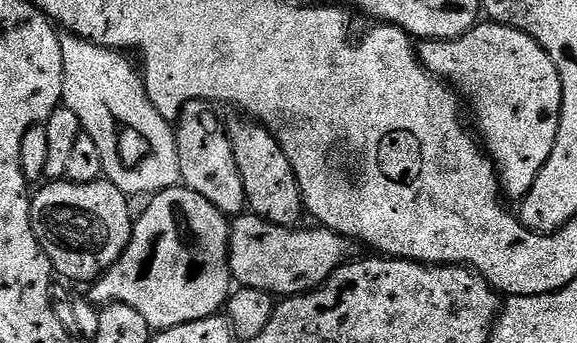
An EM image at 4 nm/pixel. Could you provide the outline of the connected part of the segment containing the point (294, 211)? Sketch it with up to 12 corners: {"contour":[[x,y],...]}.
{"contour":[[228,119],[247,208],[282,228],[305,216],[300,175],[259,122]]}

